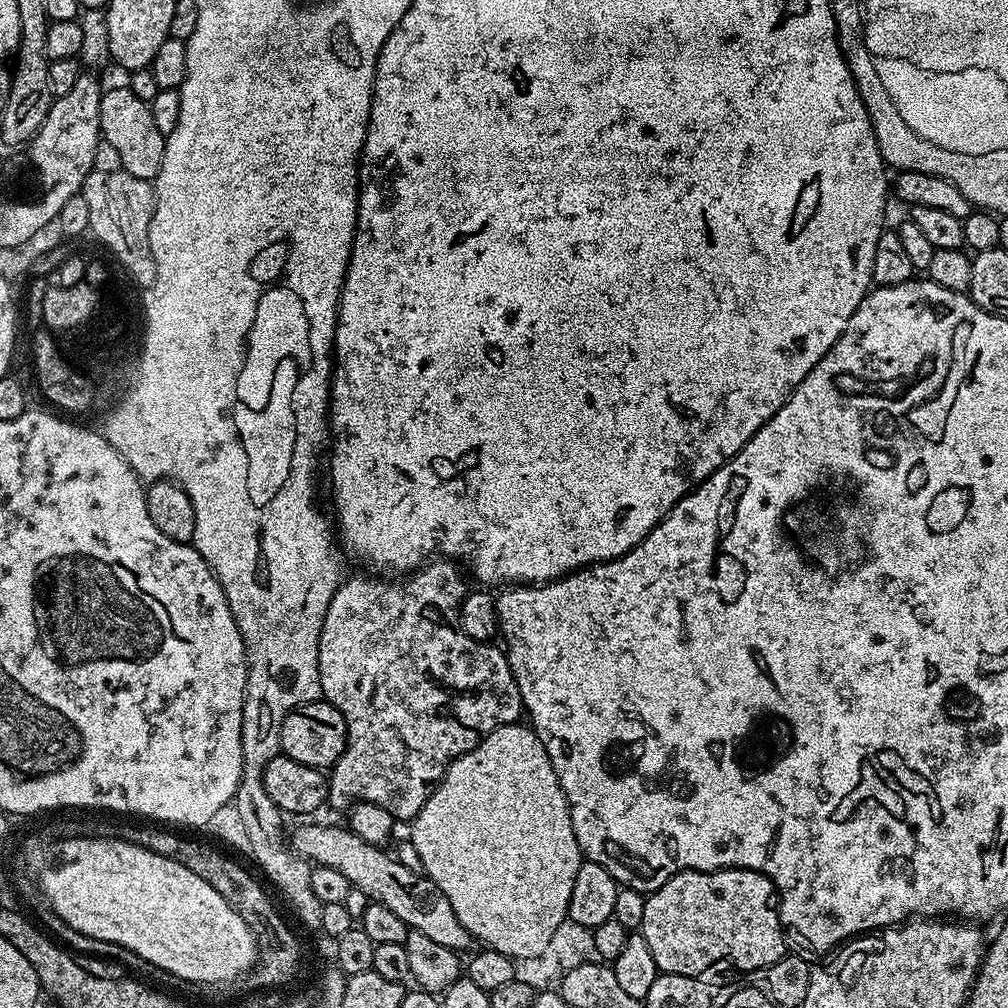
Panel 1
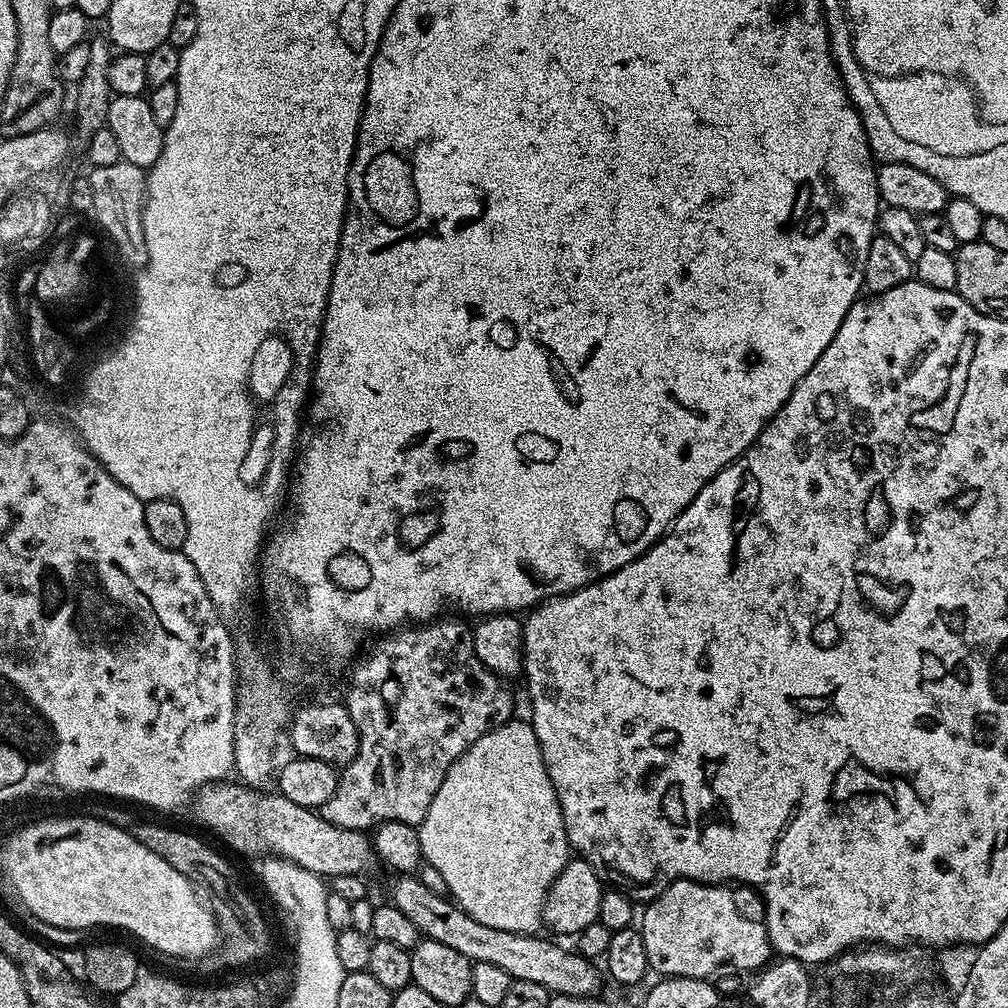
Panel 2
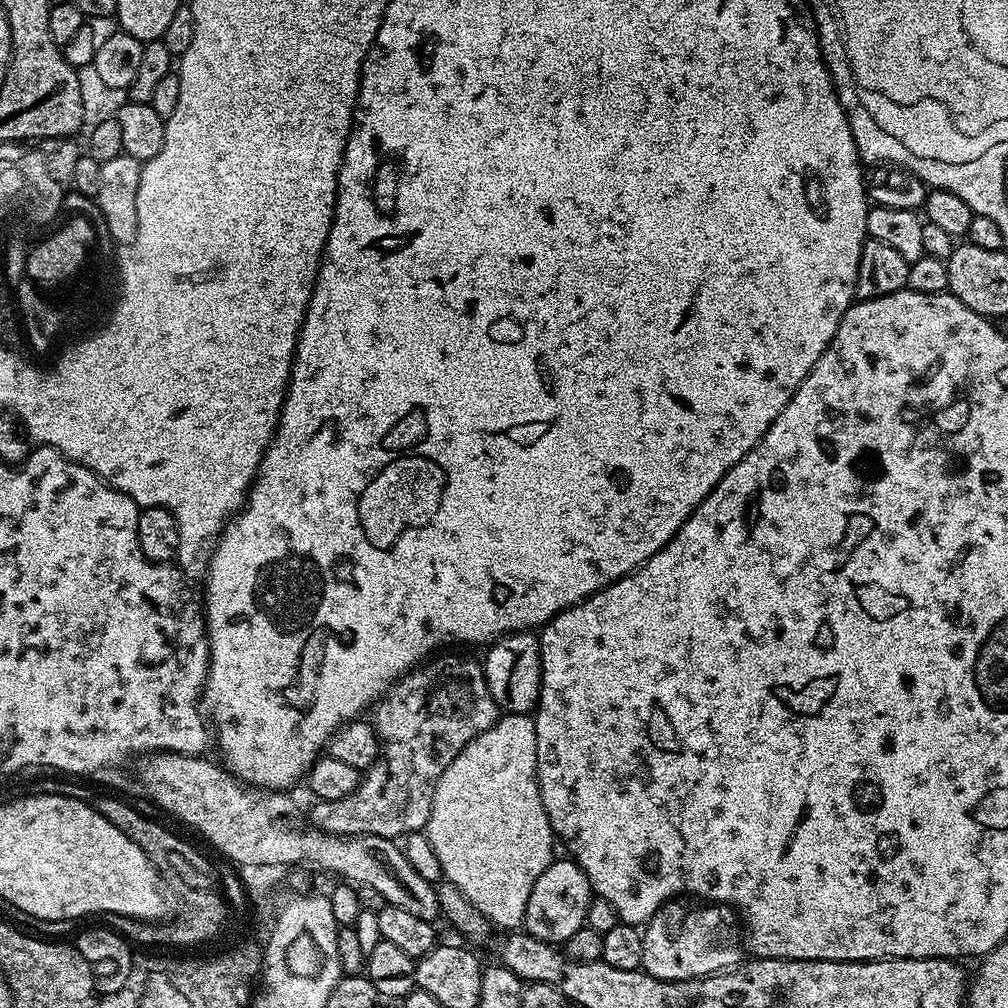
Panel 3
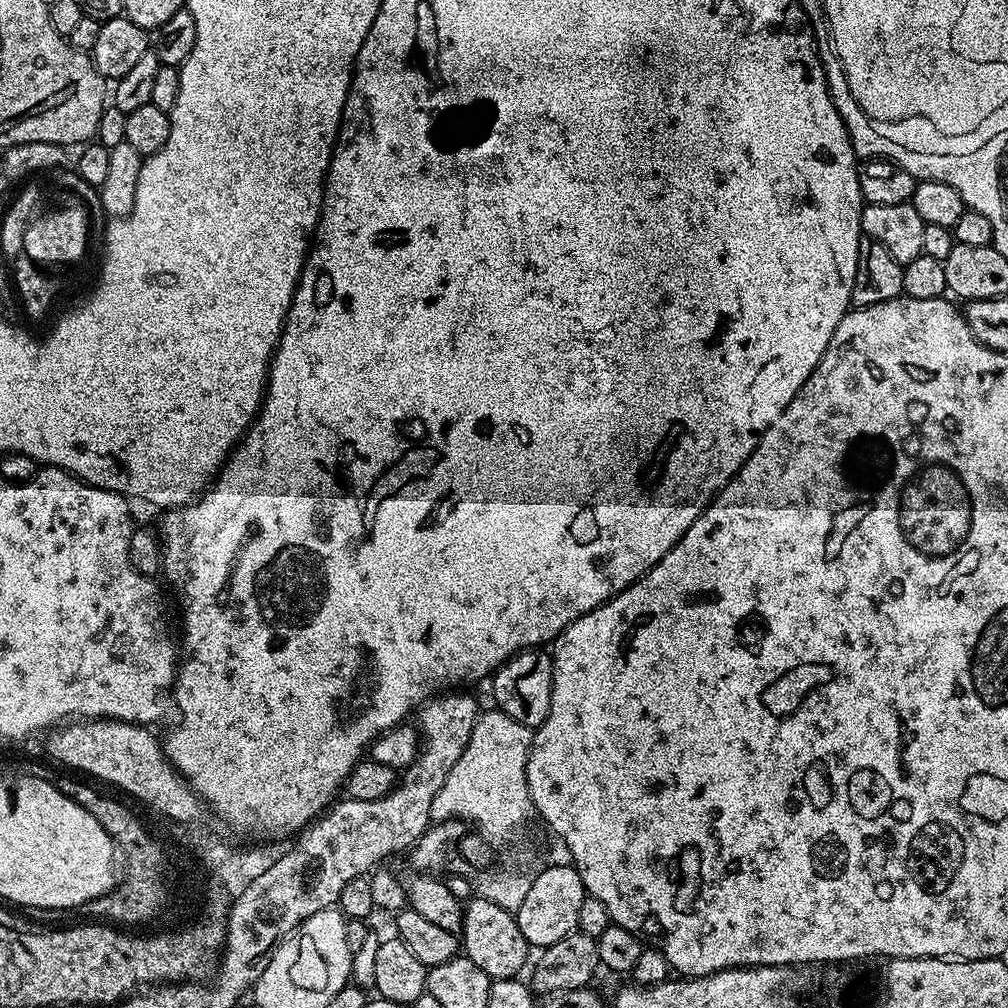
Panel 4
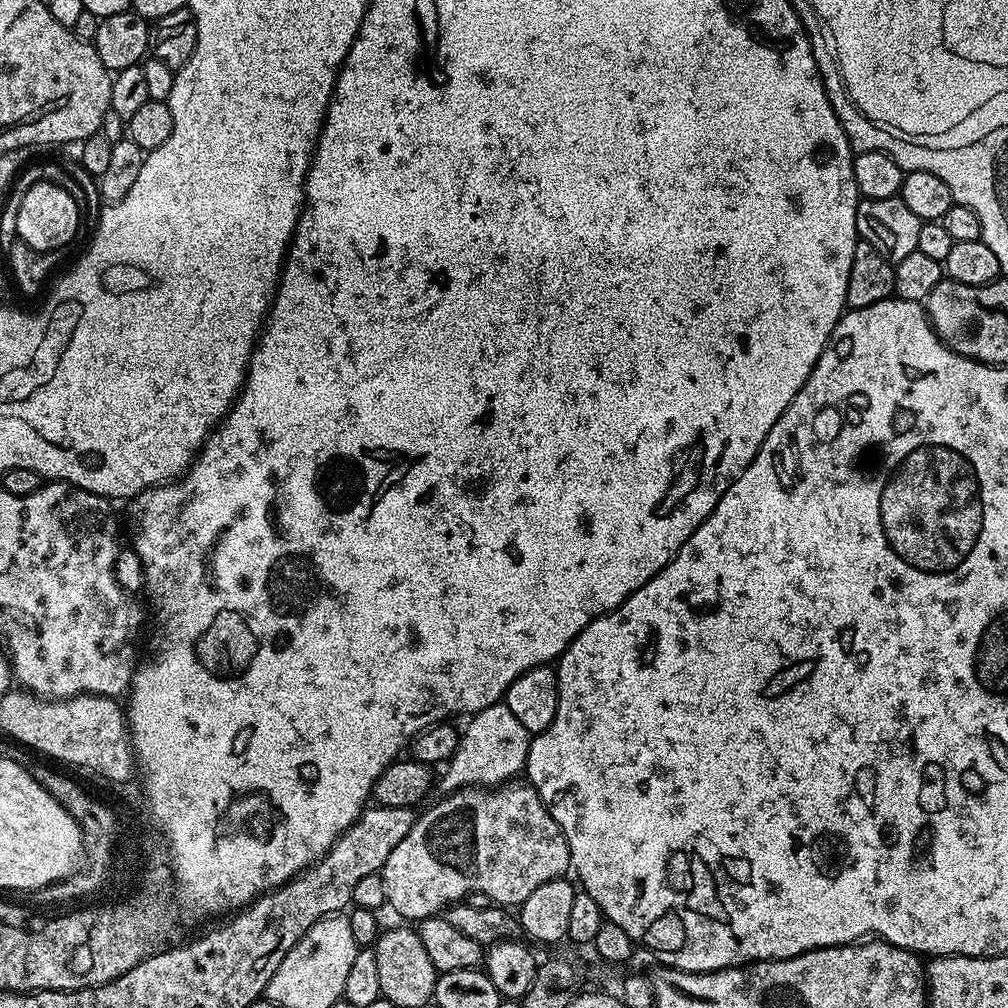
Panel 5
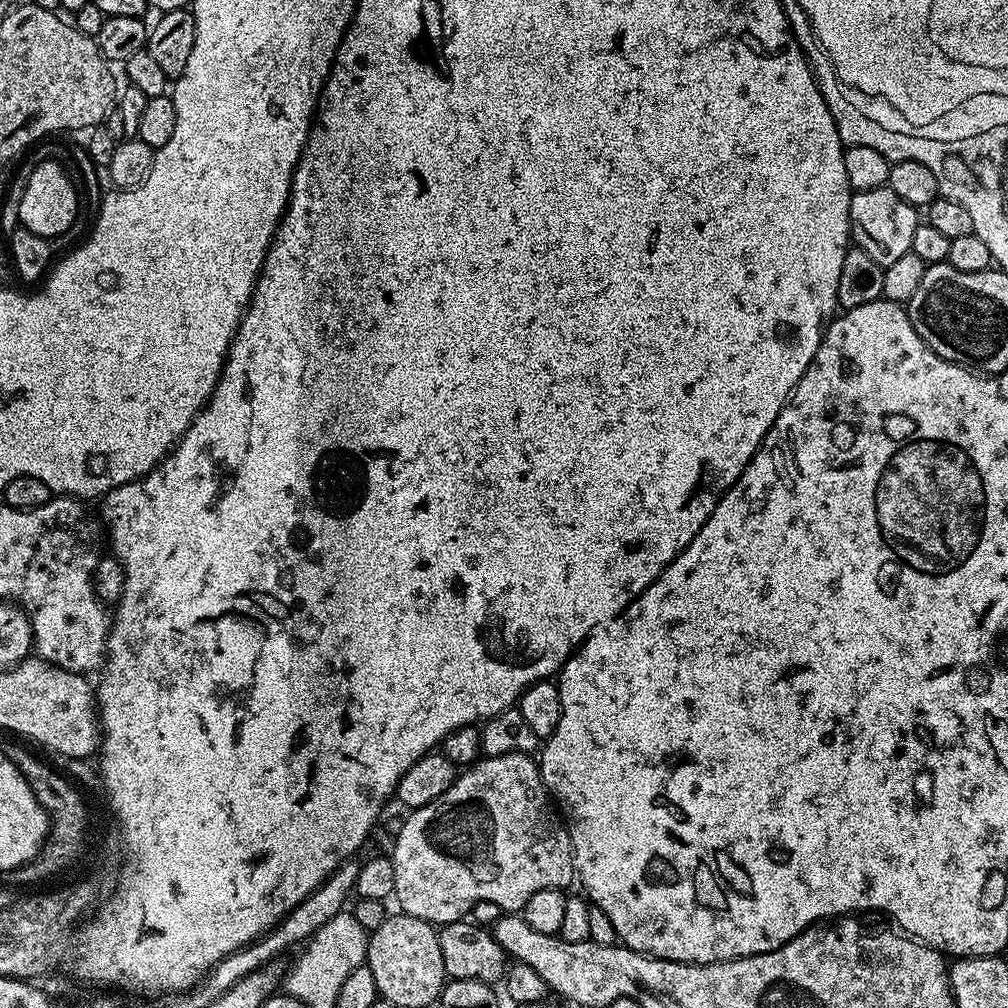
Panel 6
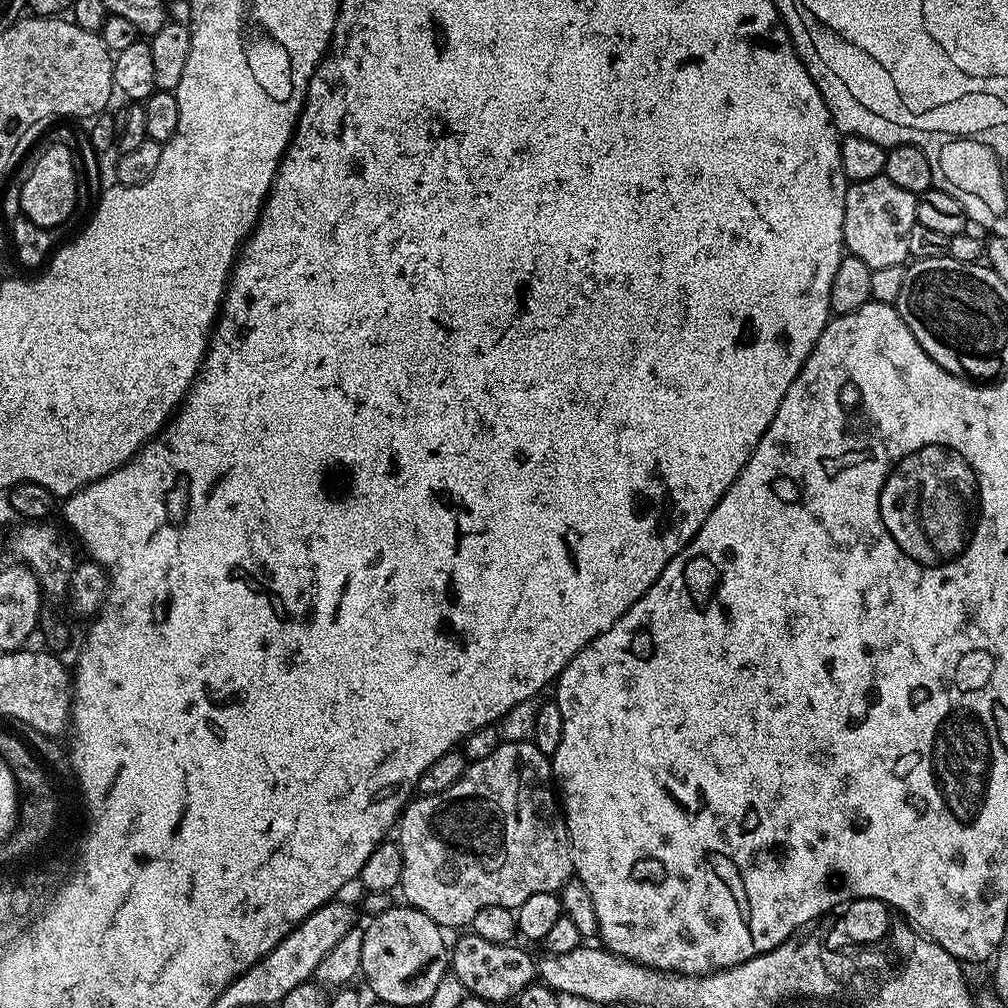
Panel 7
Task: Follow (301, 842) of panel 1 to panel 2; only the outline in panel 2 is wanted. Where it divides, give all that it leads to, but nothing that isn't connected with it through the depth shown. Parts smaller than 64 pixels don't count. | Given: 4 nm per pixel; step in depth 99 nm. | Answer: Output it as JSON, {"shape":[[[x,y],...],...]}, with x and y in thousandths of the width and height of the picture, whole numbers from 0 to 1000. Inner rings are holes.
{"shape":[[[393,867],[385,877],[384,892],[417,924],[418,930],[438,935],[438,938],[446,938],[446,942],[454,942],[463,952],[469,954],[486,954],[502,962],[509,972],[534,974],[546,986],[562,986],[563,988],[589,988],[596,983],[595,964],[584,949],[576,948],[566,939],[559,940],[551,932],[539,933],[536,927],[523,925],[507,925],[506,923],[490,923],[490,919],[478,919],[466,907],[462,907],[455,897],[444,889],[431,887],[431,883],[423,883],[419,875],[411,867]]]}

